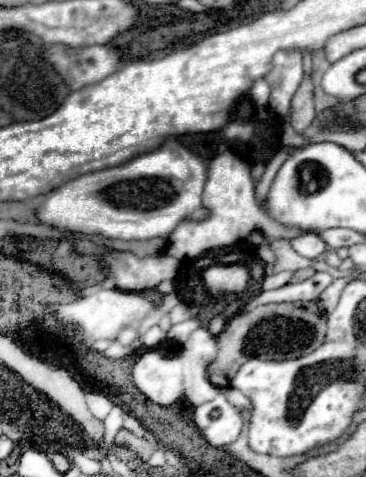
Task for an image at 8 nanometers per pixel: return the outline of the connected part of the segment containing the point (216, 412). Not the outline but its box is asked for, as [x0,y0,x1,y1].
[193,393,243,447]

